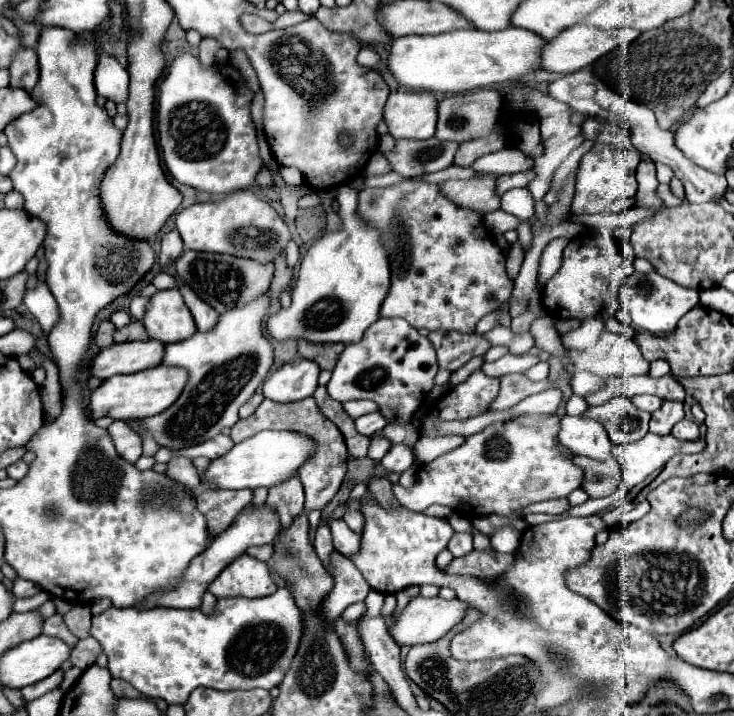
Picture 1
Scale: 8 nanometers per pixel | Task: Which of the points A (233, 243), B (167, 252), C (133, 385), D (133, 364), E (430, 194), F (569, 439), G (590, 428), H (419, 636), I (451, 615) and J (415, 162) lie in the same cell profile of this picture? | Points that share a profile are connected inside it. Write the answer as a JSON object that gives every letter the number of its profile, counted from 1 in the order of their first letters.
{"A":1,"B":2,"C":3,"D":4,"E":5,"F":6,"G":6,"H":7,"I":7,"J":8}

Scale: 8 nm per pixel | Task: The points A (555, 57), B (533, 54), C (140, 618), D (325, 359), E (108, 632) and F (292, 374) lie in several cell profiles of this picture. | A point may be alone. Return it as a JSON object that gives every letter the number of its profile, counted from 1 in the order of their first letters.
{"A":1,"B":2,"C":3,"D":4,"E":3,"F":5}

